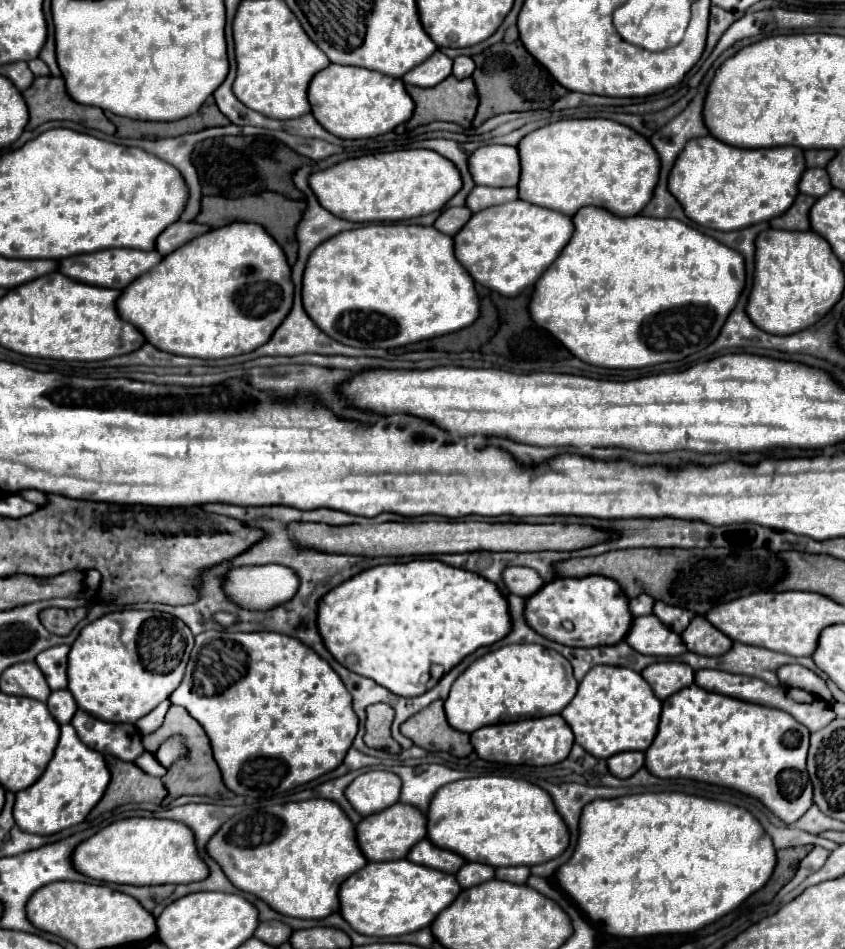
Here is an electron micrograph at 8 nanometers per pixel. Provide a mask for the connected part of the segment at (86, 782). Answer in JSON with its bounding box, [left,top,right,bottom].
[14,723,110,835]

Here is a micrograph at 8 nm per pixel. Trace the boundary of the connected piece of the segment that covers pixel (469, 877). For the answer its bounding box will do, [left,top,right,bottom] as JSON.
[456,863,494,889]

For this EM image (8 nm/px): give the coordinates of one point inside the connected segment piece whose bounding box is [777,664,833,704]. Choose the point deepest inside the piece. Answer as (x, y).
(791, 675)

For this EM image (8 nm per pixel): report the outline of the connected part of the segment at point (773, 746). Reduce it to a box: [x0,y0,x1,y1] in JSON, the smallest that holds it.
[646,685,812,823]

